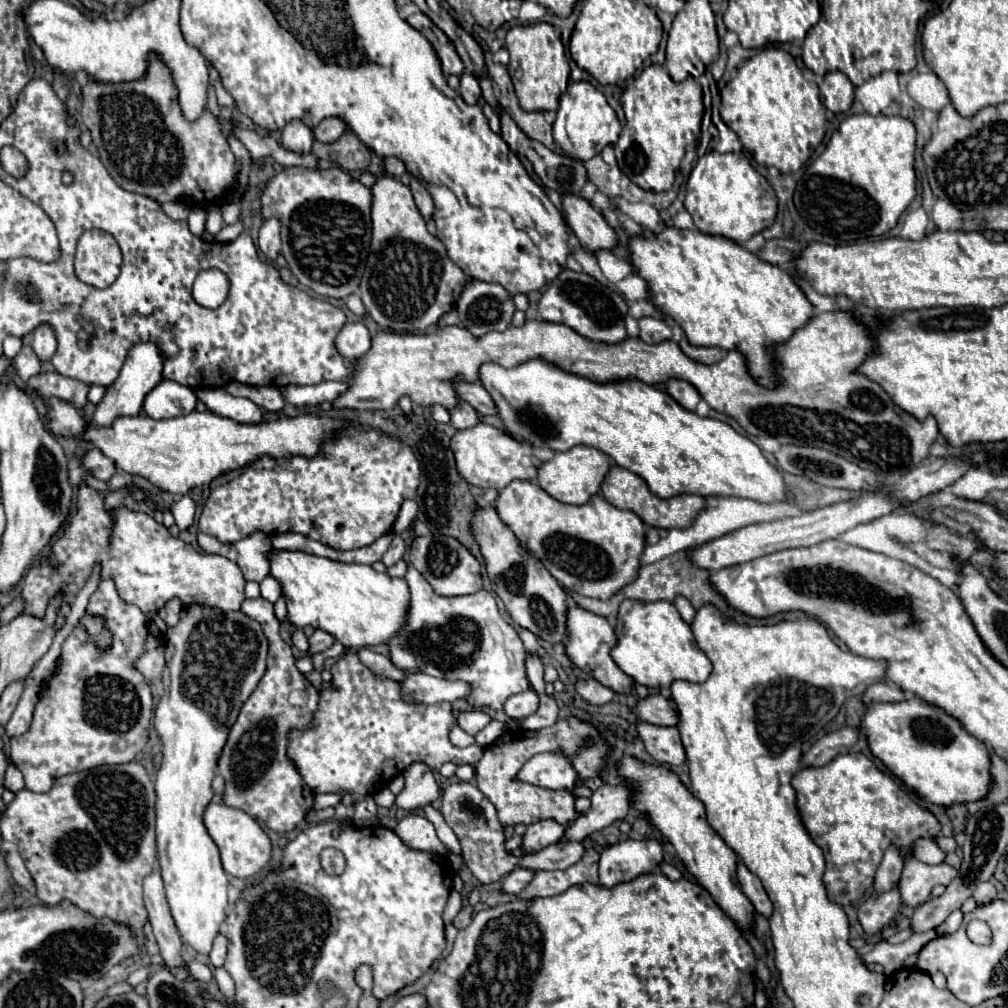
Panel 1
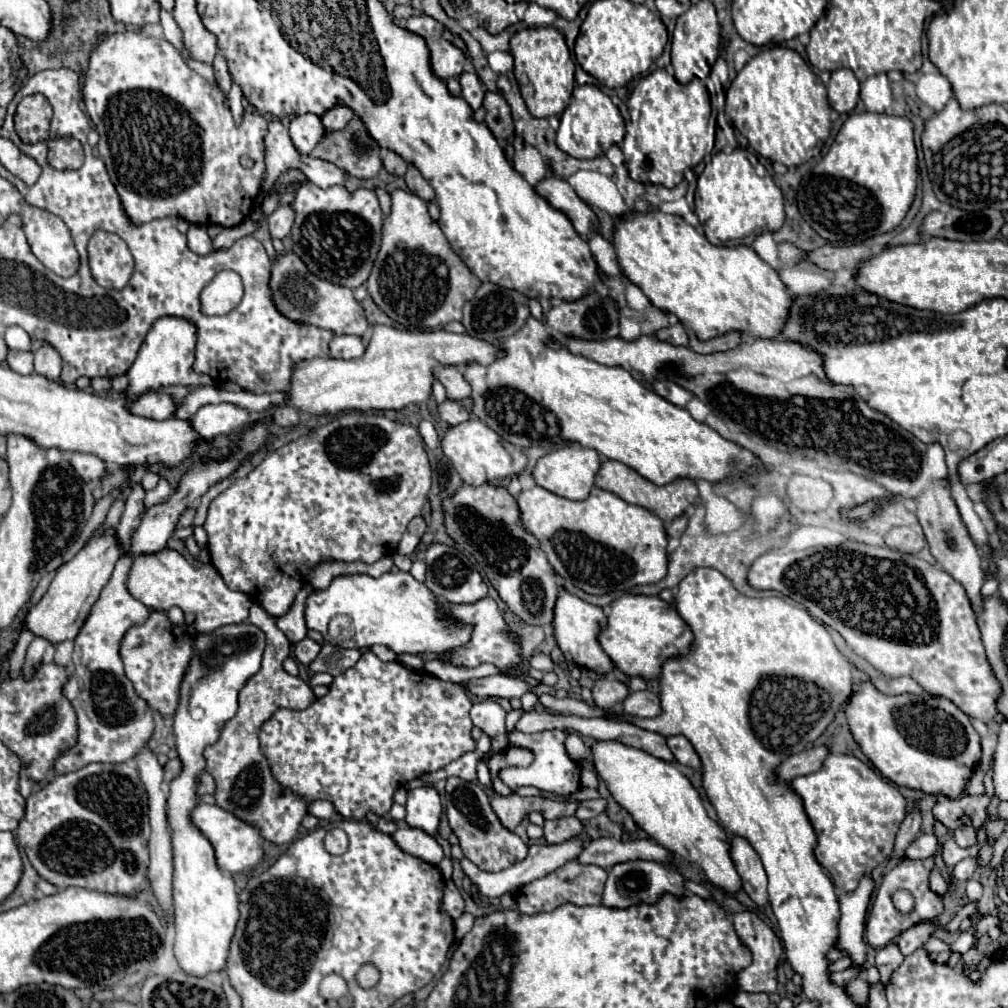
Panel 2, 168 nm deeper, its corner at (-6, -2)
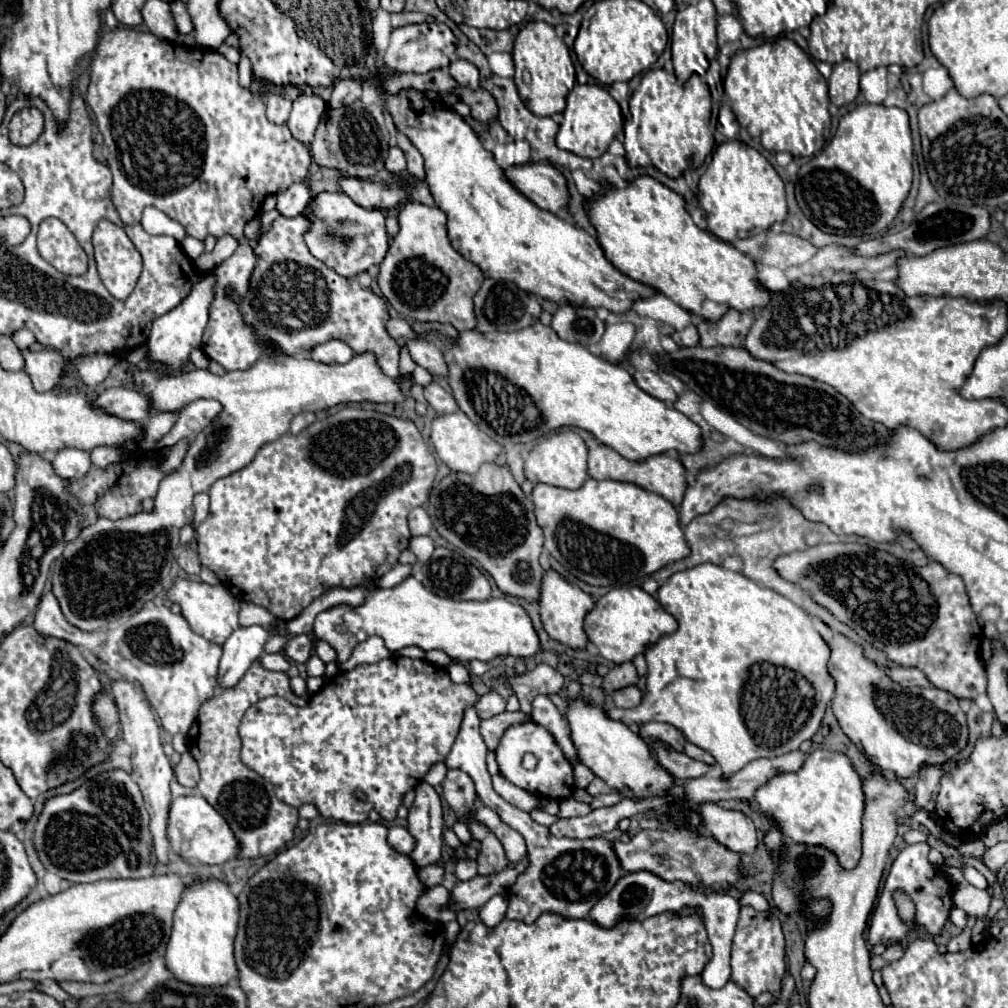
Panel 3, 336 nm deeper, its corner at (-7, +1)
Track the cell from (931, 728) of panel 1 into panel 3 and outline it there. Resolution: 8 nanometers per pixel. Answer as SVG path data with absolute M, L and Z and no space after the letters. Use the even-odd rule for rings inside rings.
M836 635L830 641L830 661L828 669L830 675L836 681L836 695L832 699L832 709L838 717L838 723L842 731L848 735L848 739L882 771L894 773L898 779L900 777L912 777L924 767L930 765L944 765L952 761L966 745L968 745L968 725L966 725L966 715L958 705L958 699L936 687L928 689L904 689L896 683L892 683L876 663L866 659L862 655L862 649L854 643L850 643L844 635Z

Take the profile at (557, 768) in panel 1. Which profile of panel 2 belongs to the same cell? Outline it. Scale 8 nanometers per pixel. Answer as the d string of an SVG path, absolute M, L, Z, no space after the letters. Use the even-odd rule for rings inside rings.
M545 730L545 732L537 732L537 734L523 734L523 732L507 732L507 744L513 748L527 748L535 754L535 760L529 768L503 768L499 772L499 778L509 786L509 788L517 788L517 786L533 786L537 790L543 792L553 792L553 794L571 794L575 790L579 790L579 764L573 762L563 746L565 740L565 732L561 730Z

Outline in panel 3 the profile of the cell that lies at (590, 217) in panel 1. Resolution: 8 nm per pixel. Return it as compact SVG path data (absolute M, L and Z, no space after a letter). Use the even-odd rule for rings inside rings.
M526 163L524 167L510 167L504 173L508 181L540 209L560 215L570 211L566 177L550 163Z

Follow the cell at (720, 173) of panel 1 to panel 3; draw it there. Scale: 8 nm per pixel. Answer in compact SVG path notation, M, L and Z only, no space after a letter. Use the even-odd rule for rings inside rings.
M726 141L716 147L712 163L700 177L697 199L708 231L726 243L766 231L770 225L782 223L788 213L780 175L766 157L744 147L742 141Z

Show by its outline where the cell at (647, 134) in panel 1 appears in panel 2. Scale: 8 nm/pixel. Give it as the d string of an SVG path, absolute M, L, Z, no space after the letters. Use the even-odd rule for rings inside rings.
M659 68L640 79L627 107L630 121L626 125L621 150L629 176L635 182L675 188L683 180L685 168L697 166L707 154L705 132L711 114L707 88L701 82L679 84L673 74Z

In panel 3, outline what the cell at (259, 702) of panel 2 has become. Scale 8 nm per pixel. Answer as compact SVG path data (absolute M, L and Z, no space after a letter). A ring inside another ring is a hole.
M256 659L236 687L222 689L200 707L198 719L188 733L188 749L202 773L198 791L228 821L236 839L240 839L240 857L260 857L278 851L294 839L294 829L298 825L298 809L280 801L272 783L240 761L240 719L250 705L270 695L284 697L298 707L308 703L308 697L300 697L290 689L290 679L286 673L270 671L262 667L260 659Z

